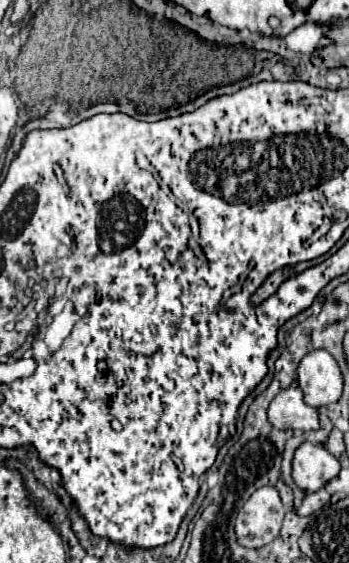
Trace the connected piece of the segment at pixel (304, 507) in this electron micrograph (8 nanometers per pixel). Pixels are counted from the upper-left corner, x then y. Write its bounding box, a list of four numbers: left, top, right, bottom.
[296,489,330,515]

